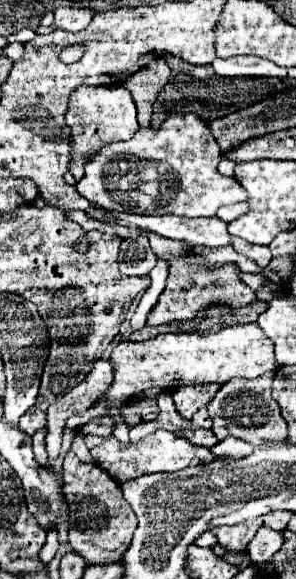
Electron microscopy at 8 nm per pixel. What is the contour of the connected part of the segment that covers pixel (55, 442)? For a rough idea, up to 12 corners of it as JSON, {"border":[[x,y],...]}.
{"border":[[97,360],[79,386],[47,412],[49,466],[59,456],[65,420],[101,400],[113,380],[111,364]]}

